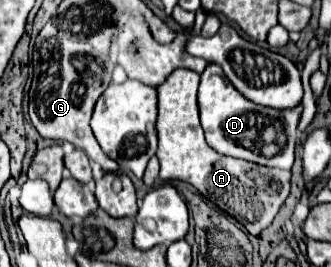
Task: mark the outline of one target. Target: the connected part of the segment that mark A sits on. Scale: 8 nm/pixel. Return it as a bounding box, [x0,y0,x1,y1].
[158,69,290,235]

